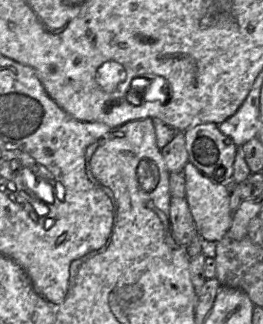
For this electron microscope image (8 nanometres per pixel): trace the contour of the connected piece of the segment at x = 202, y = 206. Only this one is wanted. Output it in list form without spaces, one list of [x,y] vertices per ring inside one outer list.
[[[191,162],[183,168],[186,200],[200,238],[218,242],[228,232],[233,211],[227,188],[202,174]]]

